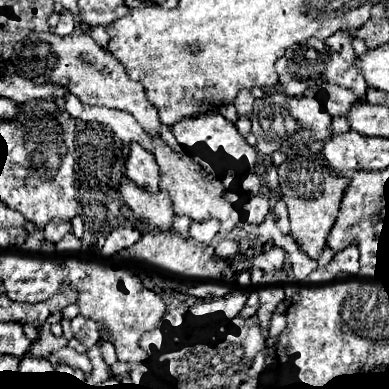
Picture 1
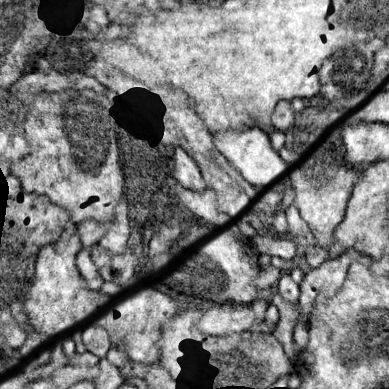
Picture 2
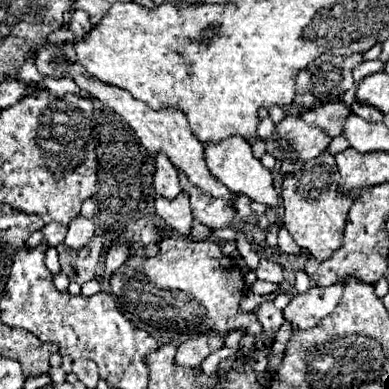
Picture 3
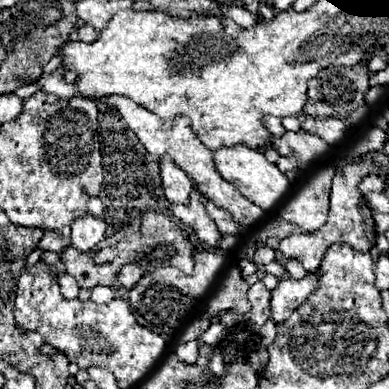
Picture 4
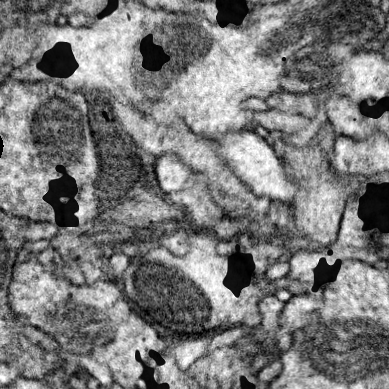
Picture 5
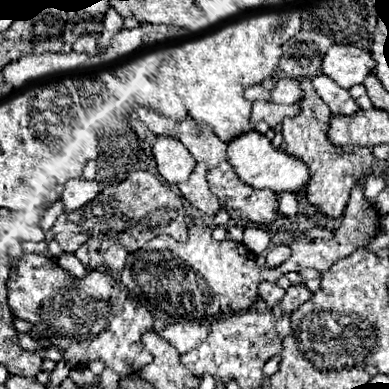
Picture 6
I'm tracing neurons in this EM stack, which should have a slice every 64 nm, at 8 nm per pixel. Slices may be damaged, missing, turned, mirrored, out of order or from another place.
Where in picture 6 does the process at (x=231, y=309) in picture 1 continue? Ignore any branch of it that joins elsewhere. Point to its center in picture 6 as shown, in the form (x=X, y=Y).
(x=184, y=337)

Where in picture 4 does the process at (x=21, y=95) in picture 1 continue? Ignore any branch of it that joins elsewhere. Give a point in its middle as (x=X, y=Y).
(x=7, y=108)

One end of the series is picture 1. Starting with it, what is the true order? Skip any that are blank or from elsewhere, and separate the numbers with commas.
1, 2, 3, 4, 5, 6

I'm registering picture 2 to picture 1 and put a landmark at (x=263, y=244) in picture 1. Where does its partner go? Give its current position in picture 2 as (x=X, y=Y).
(x=276, y=233)

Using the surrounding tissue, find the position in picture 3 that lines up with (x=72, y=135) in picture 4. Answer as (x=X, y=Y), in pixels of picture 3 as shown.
(x=67, y=127)

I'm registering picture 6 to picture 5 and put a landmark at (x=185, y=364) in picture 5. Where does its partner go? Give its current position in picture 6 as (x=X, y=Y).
(x=186, y=348)

